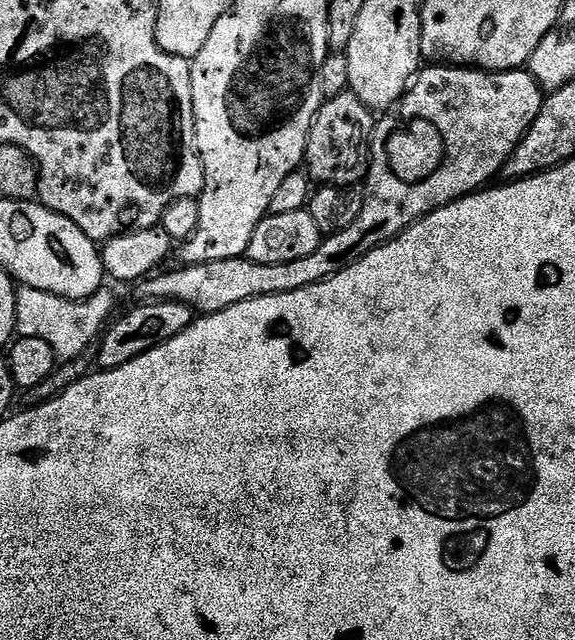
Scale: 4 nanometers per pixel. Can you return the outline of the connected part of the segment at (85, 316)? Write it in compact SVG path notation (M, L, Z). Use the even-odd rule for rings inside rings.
M20 286L16 291L16 334L22 338L46 340L46 344L54 348L61 363L83 358L89 353L88 349L93 349L94 343L103 335L113 317L112 309L116 306L116 294L108 289L102 288L89 298L70 300L54 296L50 292L42 292L38 288Z

